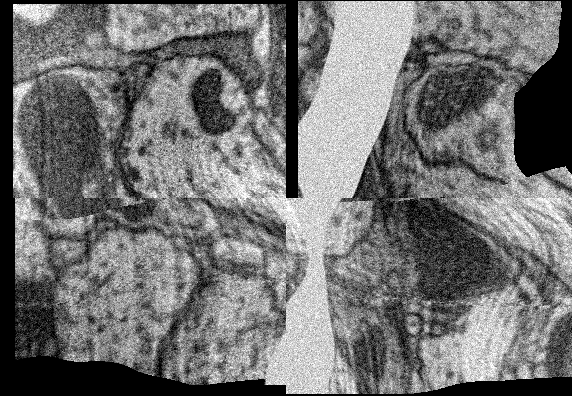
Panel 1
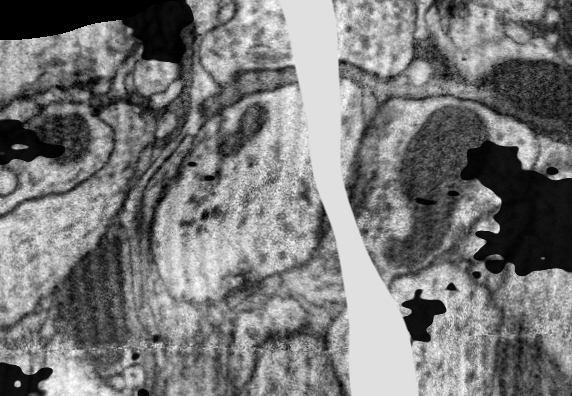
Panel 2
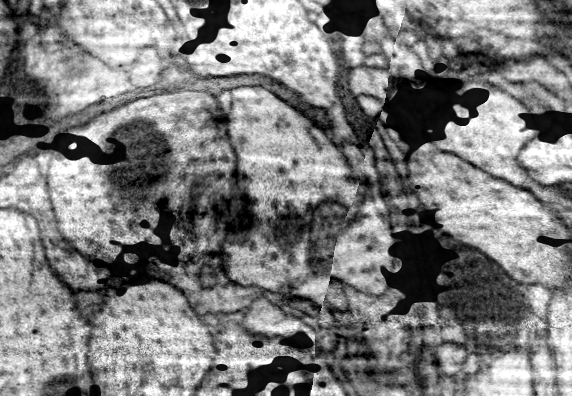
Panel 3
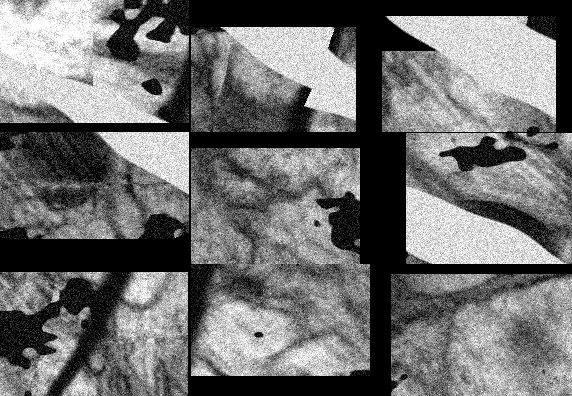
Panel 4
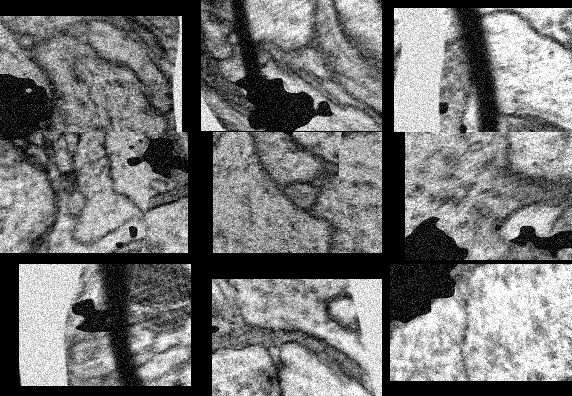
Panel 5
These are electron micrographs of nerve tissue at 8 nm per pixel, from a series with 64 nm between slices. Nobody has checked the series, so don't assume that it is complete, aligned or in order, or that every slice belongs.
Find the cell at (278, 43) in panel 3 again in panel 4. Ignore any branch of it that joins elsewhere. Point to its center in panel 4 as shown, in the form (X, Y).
(56, 47)

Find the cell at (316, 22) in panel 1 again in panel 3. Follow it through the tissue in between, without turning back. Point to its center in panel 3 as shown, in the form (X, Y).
(405, 64)

